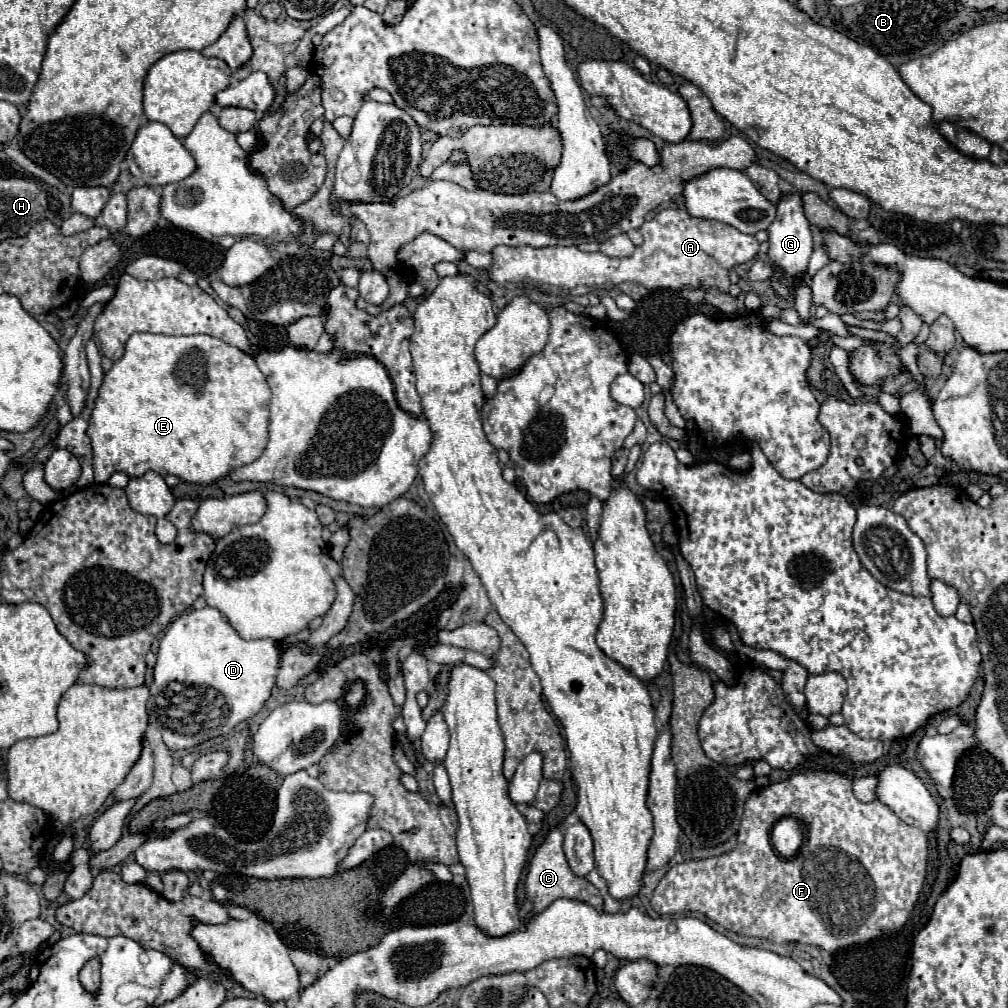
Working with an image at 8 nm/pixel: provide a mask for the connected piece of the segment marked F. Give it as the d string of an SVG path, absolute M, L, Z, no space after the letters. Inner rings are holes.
M798 771L794 775L790 775L786 781L782 783L774 783L768 785L760 791L754 791L746 805L744 805L744 815L742 815L742 823L738 829L738 845L734 851L714 857L714 859L704 859L704 861L684 861L680 865L674 865L658 883L654 895L652 895L652 909L660 915L668 915L668 913L684 913L684 911L698 911L704 913L708 919L712 919L714 923L722 925L728 931L734 931L738 935L752 935L752 937L764 937L774 944L799 943L820 947L824 952L836 953L838 949L842 949L844 945L858 945L864 943L872 937L878 937L880 933L886 931L896 931L902 929L904 923L908 921L914 903L918 899L918 893L922 889L924 877L926 877L926 863L928 863L928 847L926 847L926 833L918 827L910 827L906 825L902 819L898 819L886 805L874 801L874 803L860 803L854 795L852 795L852 781L848 781L846 777L838 777L836 773L824 773L824 771ZM780 817L800 817L806 825L808 825L808 841L802 849L802 853L794 859L780 859L770 843L770 829L772 825L780 819Z

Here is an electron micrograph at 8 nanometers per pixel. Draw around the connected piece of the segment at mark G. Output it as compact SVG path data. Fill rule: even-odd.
M784 193L780 203L778 203L778 211L776 211L776 219L772 221L772 225L768 227L768 243L770 243L770 259L788 275L796 275L806 271L810 255L812 255L812 233L810 233L810 223L804 215L804 207L802 207L802 197L800 193Z

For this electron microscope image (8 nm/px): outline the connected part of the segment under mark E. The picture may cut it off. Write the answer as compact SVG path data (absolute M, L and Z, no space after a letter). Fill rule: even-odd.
M134 333L128 343L124 355L114 361L112 369L104 373L102 385L98 389L98 397L94 399L94 409L88 421L88 437L94 453L94 481L106 483L108 477L116 471L126 473L128 477L142 477L146 471L156 471L162 477L176 475L182 481L188 483L212 483L214 479L220 479L228 475L232 469L238 469L242 465L252 463L256 457L260 457L266 441L268 441L268 405L270 405L270 387L266 383L266 377L260 373L260 369L254 363L252 355L246 355L244 351L224 343L222 339L210 337L210 335L182 335L182 337L168 337L168 335L154 335L154 333Z

